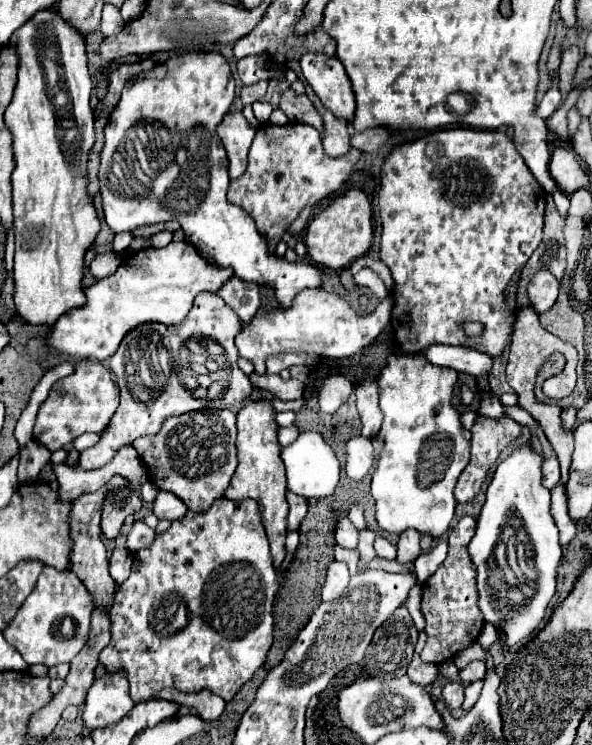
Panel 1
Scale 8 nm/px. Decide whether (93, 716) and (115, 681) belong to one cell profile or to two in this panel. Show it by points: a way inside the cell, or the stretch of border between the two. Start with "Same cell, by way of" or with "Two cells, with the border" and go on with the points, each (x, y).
Same cell, by way of (93, 713), (121, 689)

